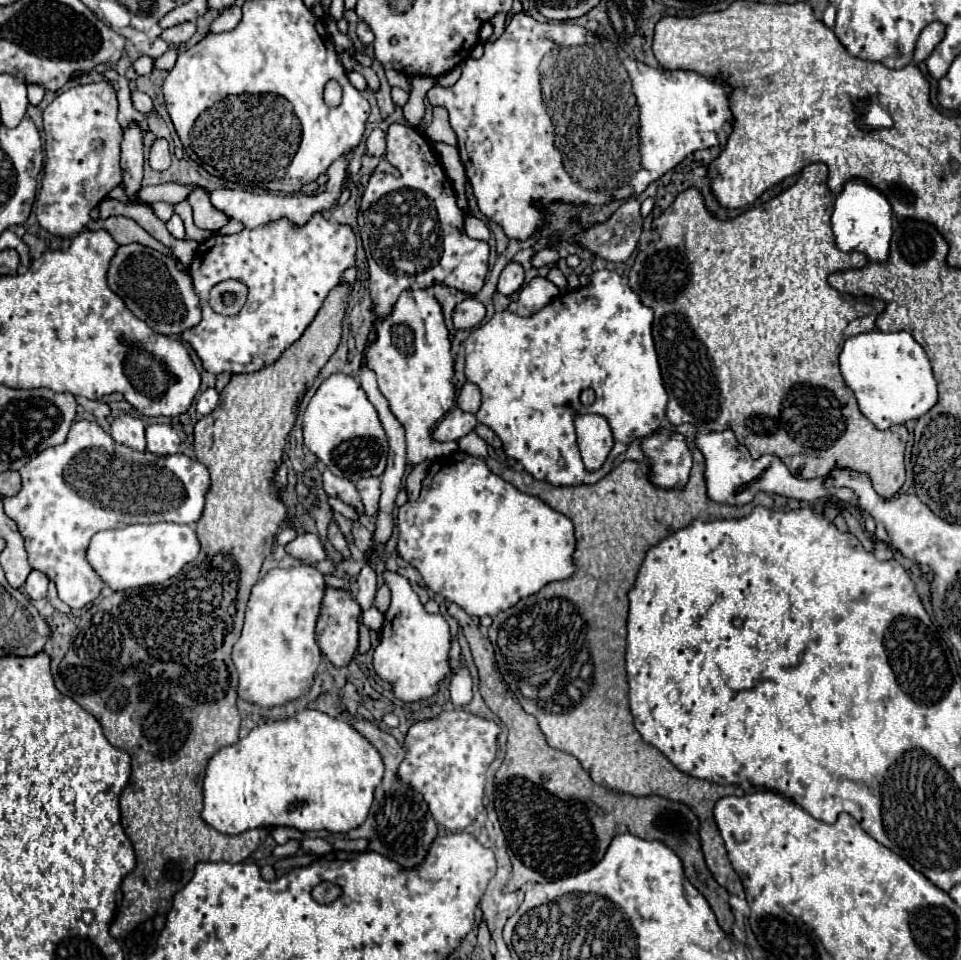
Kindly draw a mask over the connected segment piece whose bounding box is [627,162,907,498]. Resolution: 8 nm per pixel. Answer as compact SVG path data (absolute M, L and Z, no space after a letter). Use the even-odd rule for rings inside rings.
M823 162L809 164L801 170L799 180L785 190L783 194L775 196L773 200L763 203L758 207L752 207L739 214L733 220L719 220L715 218L705 202L703 194L697 188L687 188L681 192L675 202L659 216L653 220L653 230L659 234L659 240L651 242L645 250L641 250L635 258L635 264L629 270L629 286L639 294L641 302L645 306L651 306L655 320L653 320L653 338L655 338L655 350L659 354L659 366L663 374L663 384L669 396L669 406L667 406L667 420L673 426L679 424L693 424L699 428L707 428L711 432L715 430L733 430L737 440L747 446L751 452L751 458L759 458L763 454L775 454L783 460L783 464L795 474L795 478L811 480L811 478L825 478L833 470L843 468L843 470L853 470L867 474L873 490L883 496L883 498L893 498L901 486L905 484L905 464L903 464L903 450L907 444L907 430L905 426L893 426L889 430L877 430L873 424L859 412L857 400L853 392L847 388L841 372L839 372L839 352L843 348L843 342L849 336L871 332L875 328L875 318L885 310L883 300L847 300L845 294L837 292L835 288L829 286L827 276L839 270L851 270L851 268L861 268L867 264L867 256L859 252L841 252L835 244L835 236L831 230L831 212L833 212L833 194L827 186L829 178L829 168Z

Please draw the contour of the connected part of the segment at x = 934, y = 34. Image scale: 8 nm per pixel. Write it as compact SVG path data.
M931 22L919 36L917 40L917 48L913 54L913 62L919 64L921 60L929 58L929 54L933 52L933 48L945 38L945 24L943 22Z

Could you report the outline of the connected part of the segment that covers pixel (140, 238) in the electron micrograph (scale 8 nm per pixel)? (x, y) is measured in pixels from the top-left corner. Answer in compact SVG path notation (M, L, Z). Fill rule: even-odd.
M111 216L107 220L89 220L87 224L89 230L107 230L113 240L117 244L131 244L131 242L137 242L137 244L143 244L143 246L149 246L153 250L159 250L167 256L173 256L171 250L167 250L161 242L155 242L155 238L151 238L151 234L147 234L135 220L131 218L123 218L123 216Z

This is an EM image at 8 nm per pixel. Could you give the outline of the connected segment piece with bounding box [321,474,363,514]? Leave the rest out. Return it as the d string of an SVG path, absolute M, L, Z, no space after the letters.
M321 474L321 485L328 496L339 496L343 502L355 506L355 510L357 510L359 514L363 512L363 506L361 506L361 502L359 502L359 494L357 494L357 490L355 490L355 486L353 486L351 480L339 478L339 476L335 476L335 474L330 475L329 479L325 474Z

